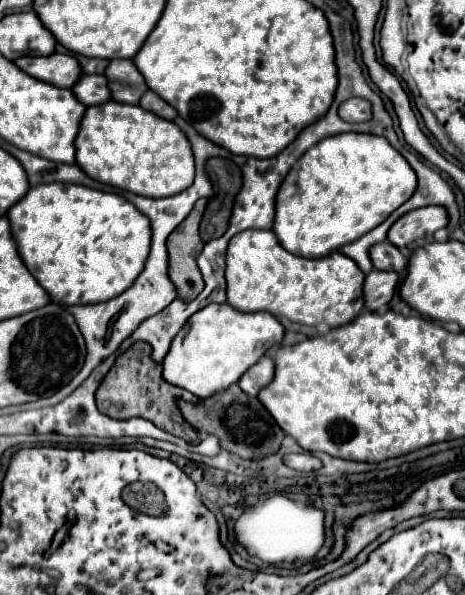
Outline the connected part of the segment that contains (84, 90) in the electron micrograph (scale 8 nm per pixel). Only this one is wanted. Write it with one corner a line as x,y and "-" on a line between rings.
84,75
72,87
72,91
76,91
78,101
84,105
100,105
104,101
110,101
108,79
104,75

